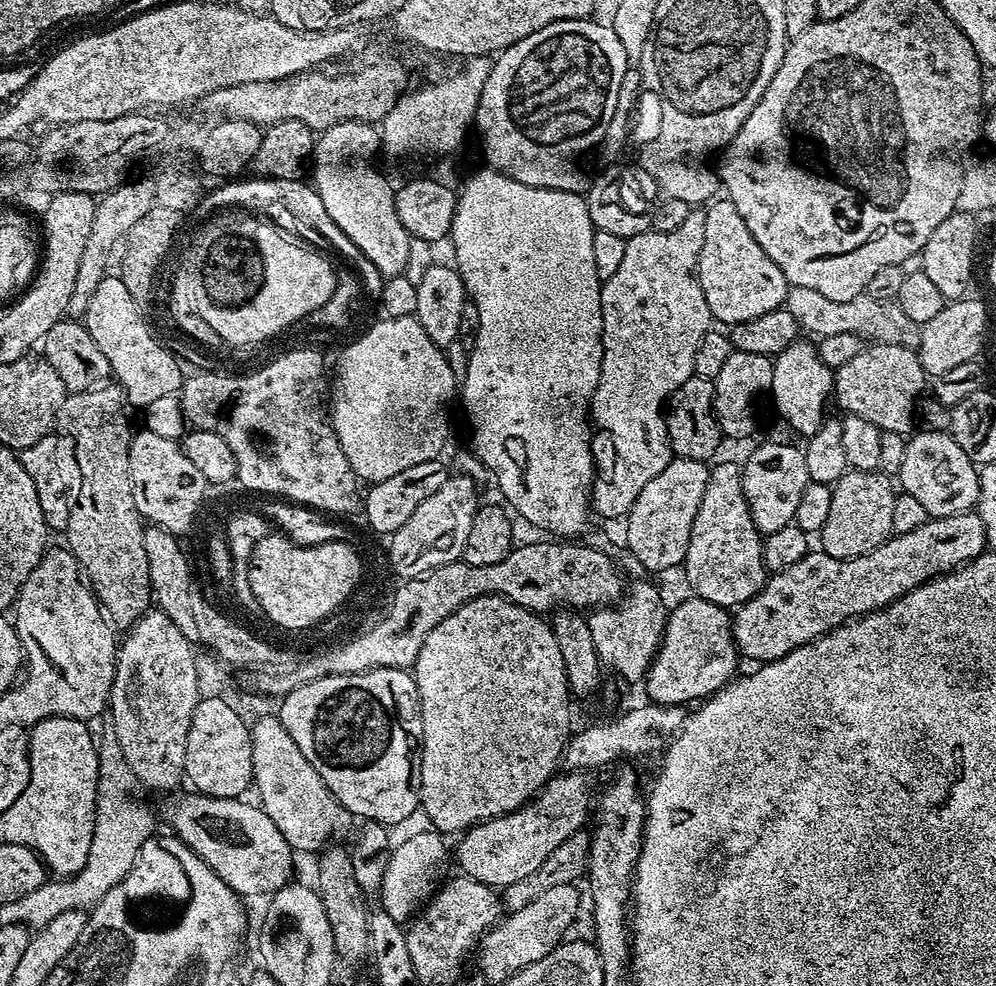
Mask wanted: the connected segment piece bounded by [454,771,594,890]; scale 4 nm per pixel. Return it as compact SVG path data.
M561 771L559 774L552 776L548 779L548 783L544 785L543 788L540 789L539 792L536 793L535 796L532 797L531 800L525 801L520 808L516 808L513 812L507 812L504 816L495 816L492 820L485 820L481 823L472 825L471 828L467 829L459 837L460 840L456 844L456 858L454 854L454 860L457 860L460 863L459 871L463 873L465 876L469 876L470 878L474 878L478 882L482 882L483 884L489 884L494 889L502 890L506 887L510 882L518 882L518 878L526 878L526 874L530 874L531 871L536 870L538 866L542 864L546 860L547 855L553 852L555 848L560 845L561 842L566 842L566 838L570 838L570 834L574 834L575 832L581 831L585 827L584 823L589 823L590 820L590 805L593 803L594 796L593 793L588 793L588 780L583 771L579 772L565 772Z

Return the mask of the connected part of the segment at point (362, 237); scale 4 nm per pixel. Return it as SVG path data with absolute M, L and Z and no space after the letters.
M347 120L323 129L314 144L311 183L322 198L324 216L344 231L344 236L381 272L381 277L403 276L410 242L406 226L398 218L396 193L384 176L376 173L372 159L382 148L382 137L372 124Z

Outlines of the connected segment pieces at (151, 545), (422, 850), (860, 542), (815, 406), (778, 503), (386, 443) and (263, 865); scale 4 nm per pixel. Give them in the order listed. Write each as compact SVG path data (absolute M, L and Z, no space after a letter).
M155 526L145 527L144 545L146 546L146 562L150 566L150 582L152 583L152 594L154 604L159 611L166 614L166 618L170 618L170 622L174 622L174 626L178 626L178 630L182 630L182 634L186 634L186 638L193 646L204 646L207 641L208 631L210 631L210 623L213 620L211 603L204 601L204 596L200 593L200 588L196 585L196 576L192 573L192 568L188 565L188 556L180 549L180 544L175 535L167 532L165 528Z
M430 828L416 832L404 839L399 845L398 843L391 849L385 872L383 874L383 880L381 882L381 888L378 895L378 900L382 904L383 908L394 918L396 921L404 922L411 919L423 906L431 899L433 892L439 887L439 884L443 881L443 874L446 868L447 860L450 860L446 856L446 844L444 842L445 837Z
M849 470L845 472L841 480L831 485L832 497L830 498L830 514L826 517L826 526L818 534L819 547L826 554L834 558L854 558L882 546L889 536L893 535L891 513L894 510L894 498L897 493L892 489L893 481L883 472L857 472Z
M797 338L774 357L772 362L774 378L770 401L776 412L797 432L801 438L812 436L824 425L824 407L830 404L834 392L834 372L819 357L817 345L808 338Z
M760 444L745 460L740 469L742 490L754 518L754 526L762 534L782 530L793 523L798 510L798 498L810 483L806 474L806 458L803 447L792 444Z
M415 316L406 318L390 318L389 320L377 319L377 324L373 328L368 328L344 353L340 356L340 361L336 364L336 381L330 384L330 419L332 429L338 434L338 442L346 454L346 460L354 470L357 481L365 482L369 485L382 482L390 478L393 474L398 474L398 470L407 470L410 466L418 466L418 462L430 462L441 455L440 451L448 444L448 403L452 400L452 395L457 395L458 385L454 377L450 374L450 365L445 356L445 349L433 342L430 334L422 330L420 323Z
M189 793L167 804L166 816L173 827L171 829L237 895L244 898L260 894L270 896L289 883L293 877L294 850L260 805L246 802L247 799L241 797L228 799Z

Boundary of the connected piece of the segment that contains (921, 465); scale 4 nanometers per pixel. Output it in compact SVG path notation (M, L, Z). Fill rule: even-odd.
M951 431L918 432L907 437L898 477L899 487L906 494L911 494L926 509L929 517L973 511L980 489L976 463L968 457L966 450L962 450L962 446L958 446L958 442L954 442Z

